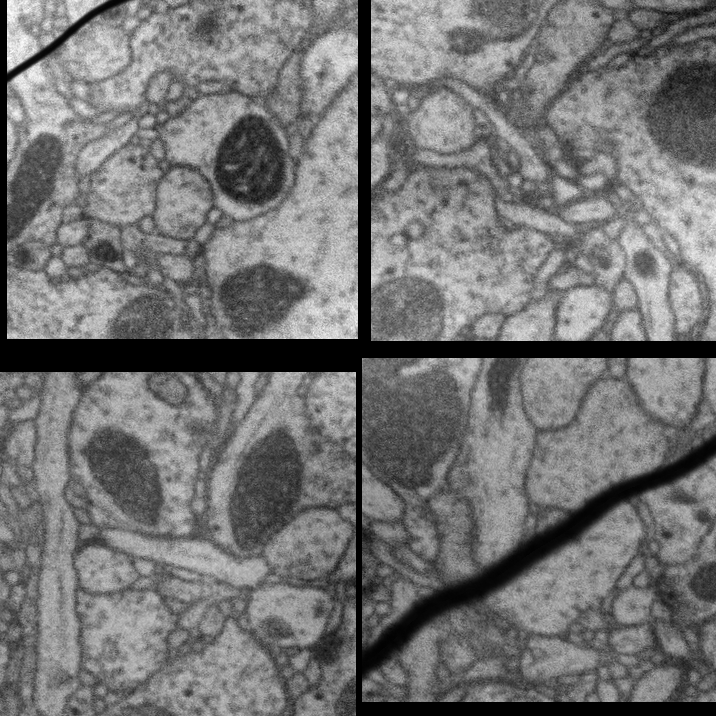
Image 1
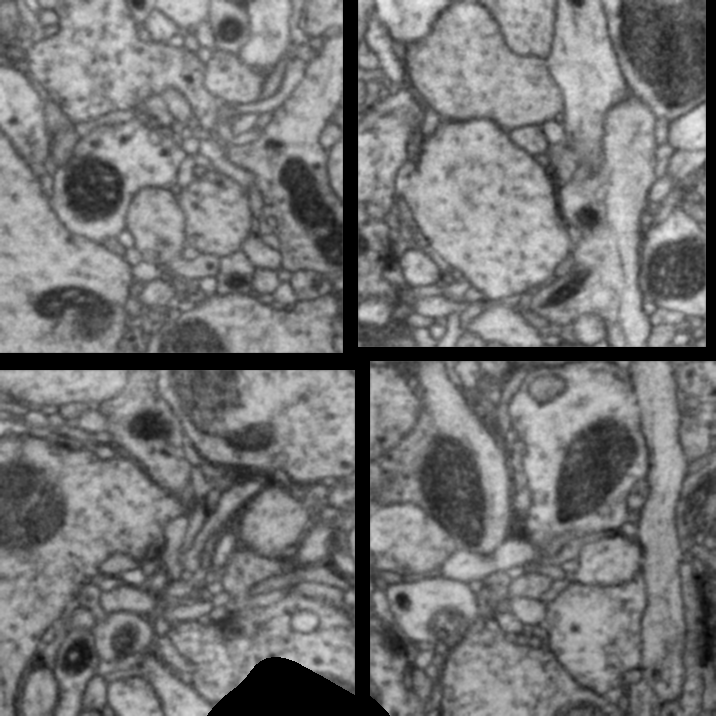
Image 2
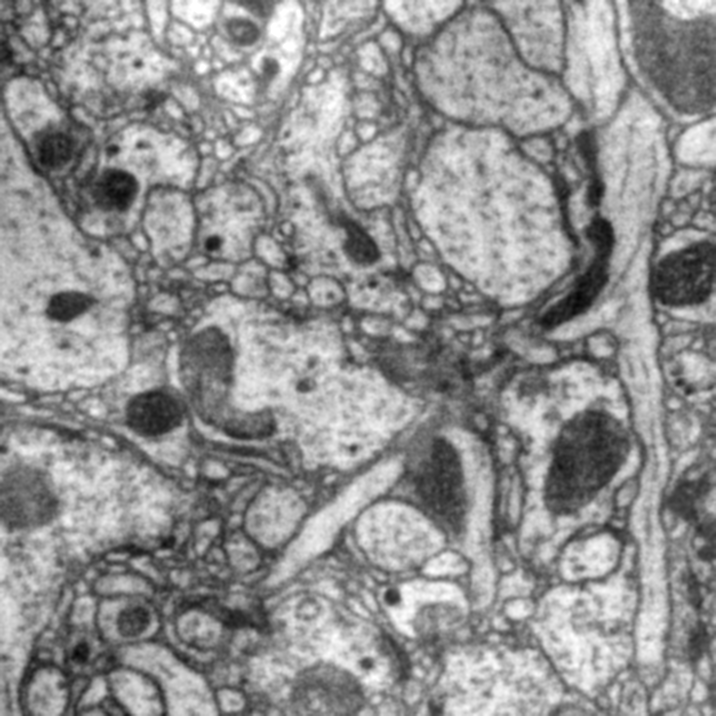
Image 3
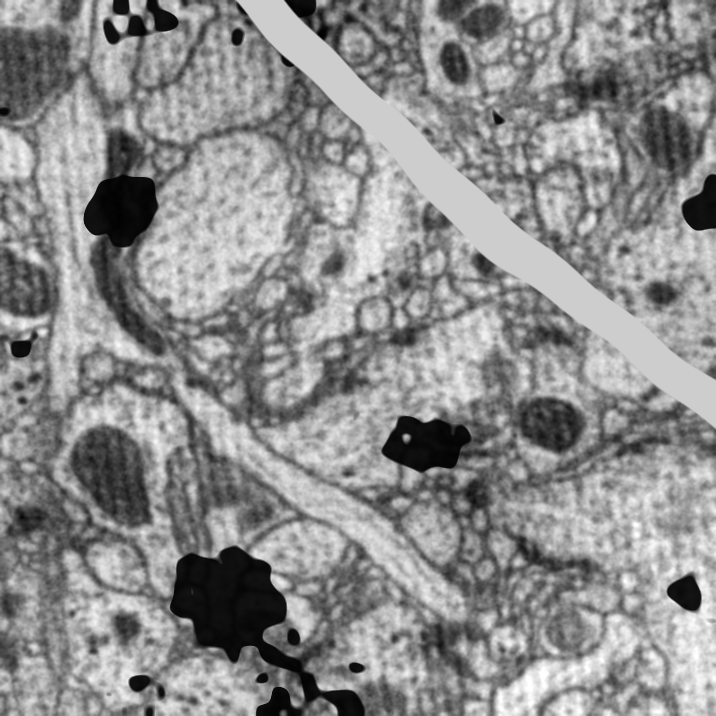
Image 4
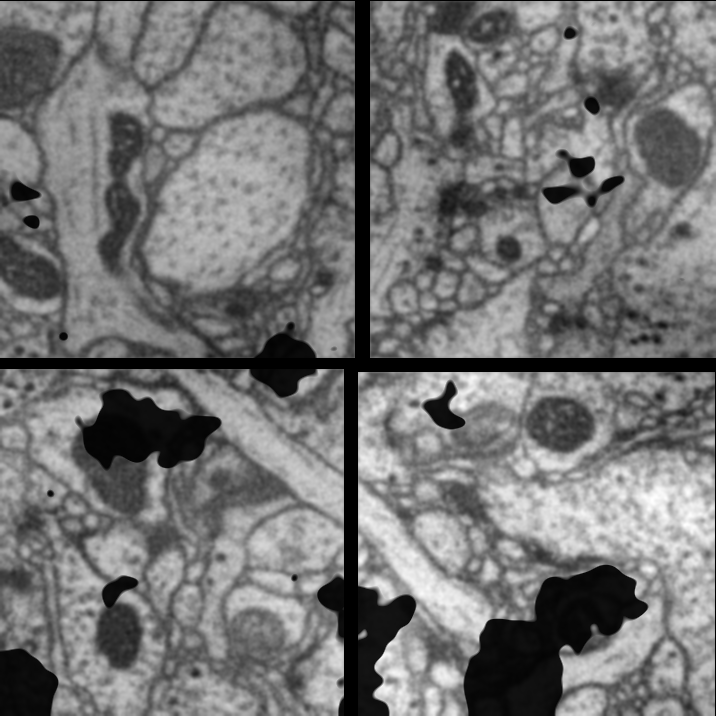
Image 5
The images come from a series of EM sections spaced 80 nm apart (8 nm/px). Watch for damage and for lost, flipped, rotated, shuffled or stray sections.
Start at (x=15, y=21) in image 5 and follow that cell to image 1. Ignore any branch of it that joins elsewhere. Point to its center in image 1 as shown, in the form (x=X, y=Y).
(x=407, y=398)

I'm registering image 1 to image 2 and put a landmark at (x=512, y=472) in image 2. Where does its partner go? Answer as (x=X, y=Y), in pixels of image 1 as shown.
(x=207, y=476)

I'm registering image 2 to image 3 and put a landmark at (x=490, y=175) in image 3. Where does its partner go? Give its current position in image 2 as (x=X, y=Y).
(x=479, y=163)

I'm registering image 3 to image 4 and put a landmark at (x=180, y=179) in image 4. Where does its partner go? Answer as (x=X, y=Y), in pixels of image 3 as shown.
(x=525, y=167)

